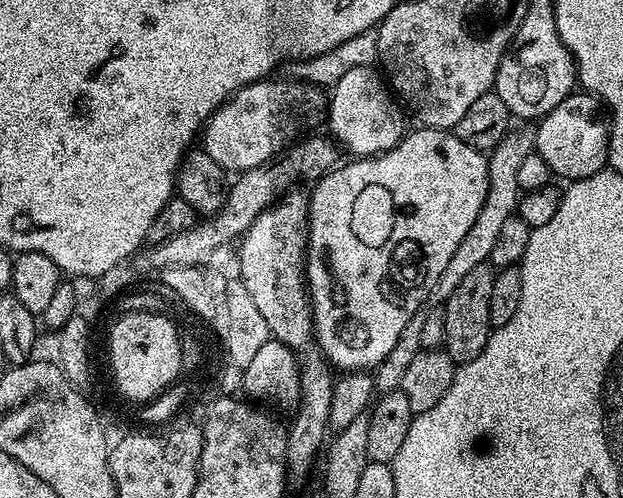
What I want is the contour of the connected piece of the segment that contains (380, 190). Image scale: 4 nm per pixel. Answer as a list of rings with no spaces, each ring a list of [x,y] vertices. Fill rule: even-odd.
[[[416,127],[413,133],[412,130],[405,132],[403,139],[393,149],[370,157],[352,159],[349,165],[344,164],[337,164],[332,172],[320,178],[310,189],[306,284],[312,303],[314,340],[320,346],[320,352],[324,354],[328,364],[337,370],[340,368],[340,371],[372,371],[382,363],[382,359],[386,359],[386,355],[390,355],[390,351],[394,351],[394,343],[398,343],[406,323],[410,323],[410,319],[414,319],[414,315],[425,308],[431,287],[437,282],[439,275],[446,268],[446,263],[453,258],[454,251],[478,218],[487,195],[488,157],[481,150],[462,143],[462,139],[458,139],[455,132]]]

